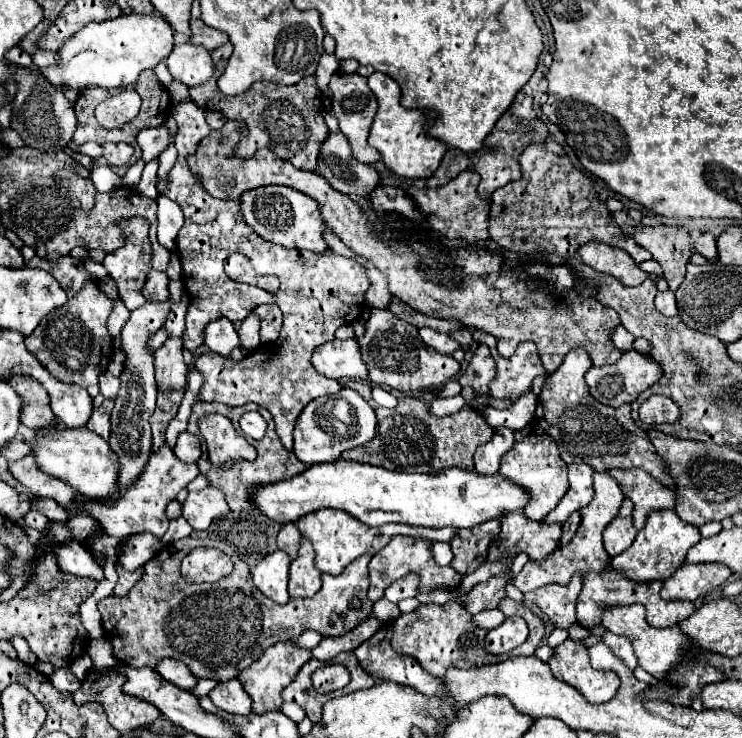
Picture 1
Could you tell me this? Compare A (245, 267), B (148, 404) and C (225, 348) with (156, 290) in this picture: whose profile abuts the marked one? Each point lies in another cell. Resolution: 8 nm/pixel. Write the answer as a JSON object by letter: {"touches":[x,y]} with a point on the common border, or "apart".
{"A":"apart","B":{"touches":[157,301]},"C":"apart"}

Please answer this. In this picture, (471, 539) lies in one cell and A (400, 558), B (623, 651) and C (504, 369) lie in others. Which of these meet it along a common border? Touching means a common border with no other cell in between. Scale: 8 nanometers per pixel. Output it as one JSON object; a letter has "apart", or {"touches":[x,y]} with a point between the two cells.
{"A":{"touches":[456,571]},"B":"apart","C":"apart"}

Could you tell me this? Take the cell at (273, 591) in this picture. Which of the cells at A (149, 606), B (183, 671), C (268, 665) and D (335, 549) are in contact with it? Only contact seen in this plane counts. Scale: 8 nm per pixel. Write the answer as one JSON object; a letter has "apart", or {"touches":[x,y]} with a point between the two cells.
{"A":{"touches":[264,594]},"B":"apart","C":"apart","D":"apart"}

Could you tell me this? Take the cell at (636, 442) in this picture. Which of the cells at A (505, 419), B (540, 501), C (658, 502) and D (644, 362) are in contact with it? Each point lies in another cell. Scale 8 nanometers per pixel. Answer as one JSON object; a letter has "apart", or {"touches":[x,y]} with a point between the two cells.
{"A":{"touches":[534,409]},"B":{"touches":[553,439]},"C":{"touches":[646,472]},"D":{"touches":[596,398]}}

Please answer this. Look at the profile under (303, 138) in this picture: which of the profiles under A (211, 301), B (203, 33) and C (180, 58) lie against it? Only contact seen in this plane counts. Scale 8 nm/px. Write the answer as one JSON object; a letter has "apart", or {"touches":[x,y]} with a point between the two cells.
{"A":{"touches":[198,106]},"B":{"touches":[219,46]},"C":{"touches":[211,74]}}

